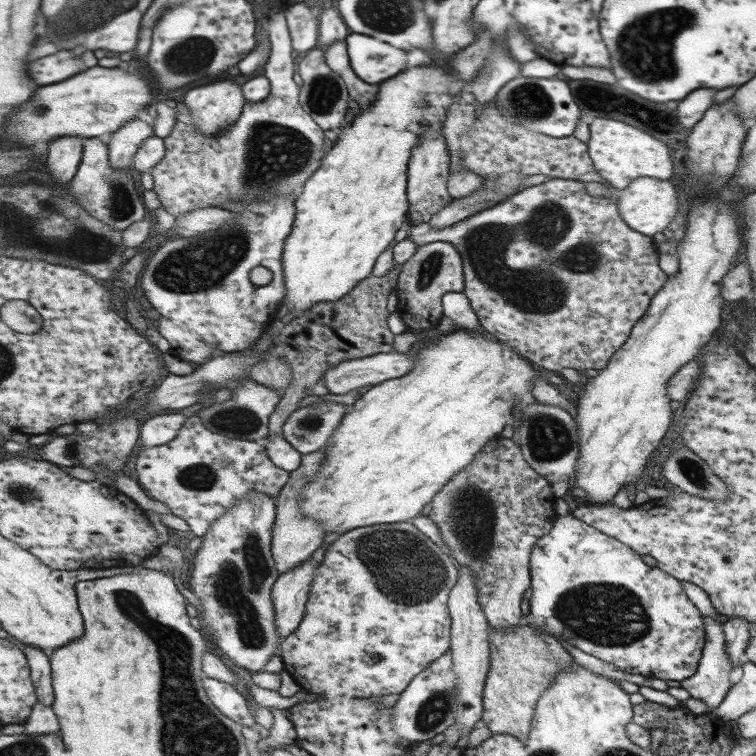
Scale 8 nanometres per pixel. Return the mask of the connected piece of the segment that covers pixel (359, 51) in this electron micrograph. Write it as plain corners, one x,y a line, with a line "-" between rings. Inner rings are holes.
350,32
345,38
352,70
370,84
396,76
406,66
404,50
398,50
370,35

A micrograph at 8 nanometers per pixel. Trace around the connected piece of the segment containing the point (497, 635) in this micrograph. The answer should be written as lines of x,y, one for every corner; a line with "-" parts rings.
528,625
492,629
490,637
491,672
483,692
482,720
492,733
510,733
523,743
532,730
536,701
540,700
556,673
570,671
574,660
556,637

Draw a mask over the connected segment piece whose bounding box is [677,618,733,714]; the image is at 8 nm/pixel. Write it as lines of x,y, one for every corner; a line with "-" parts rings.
722,618
706,619
707,645
698,672
677,684
688,690
692,698
702,700
710,709
710,714
724,701
732,687
730,672
733,666
725,652
722,621

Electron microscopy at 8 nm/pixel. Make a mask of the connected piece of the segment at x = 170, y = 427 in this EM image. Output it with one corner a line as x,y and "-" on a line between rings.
159,412
158,414
162,414
162,416
153,414
147,417
141,427
142,442
148,448
172,441
178,435
184,421
186,421
182,413
164,414
164,412

